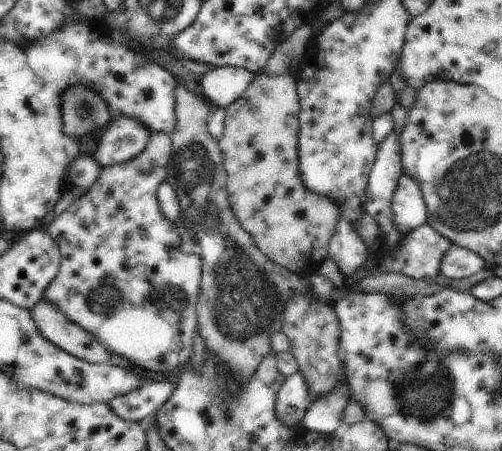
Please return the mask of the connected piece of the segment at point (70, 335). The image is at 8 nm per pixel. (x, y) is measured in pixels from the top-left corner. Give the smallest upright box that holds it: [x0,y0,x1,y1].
[31,298,111,364]

